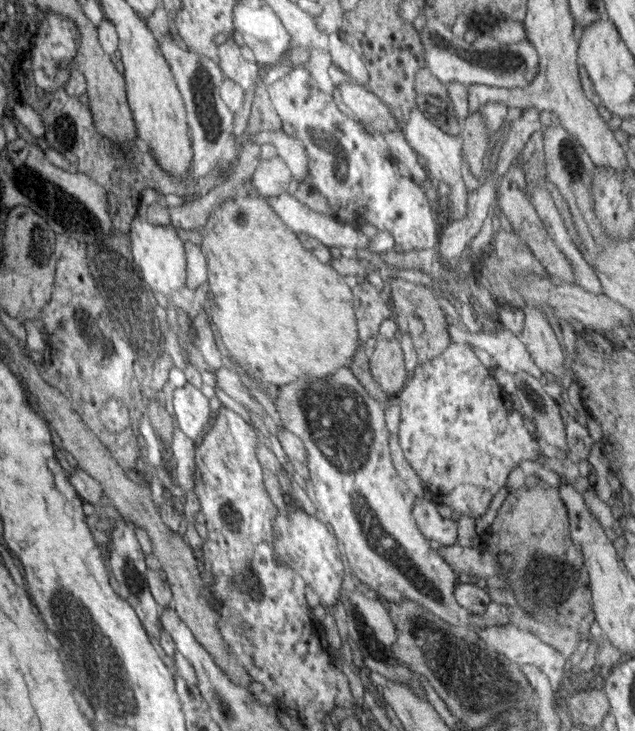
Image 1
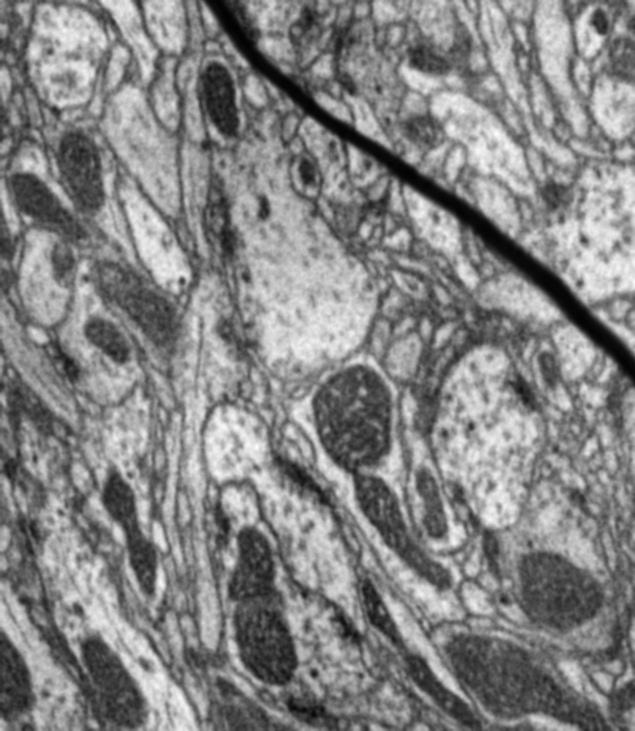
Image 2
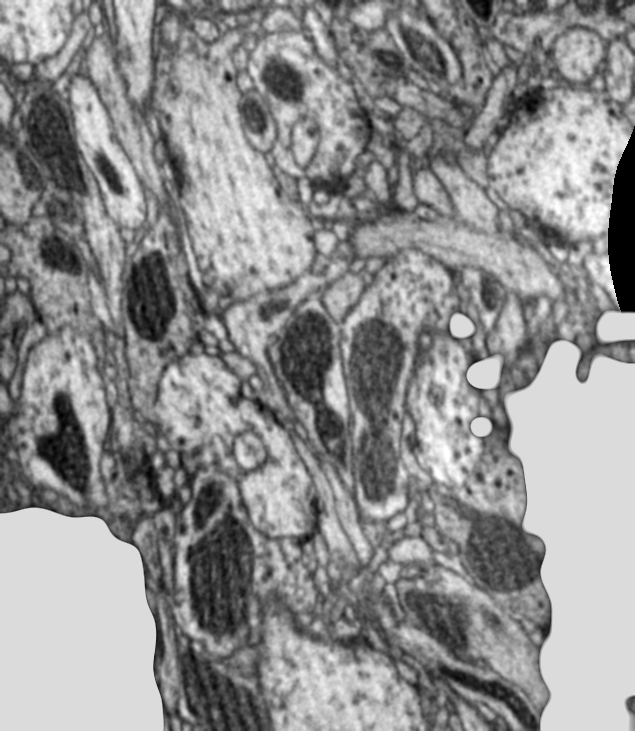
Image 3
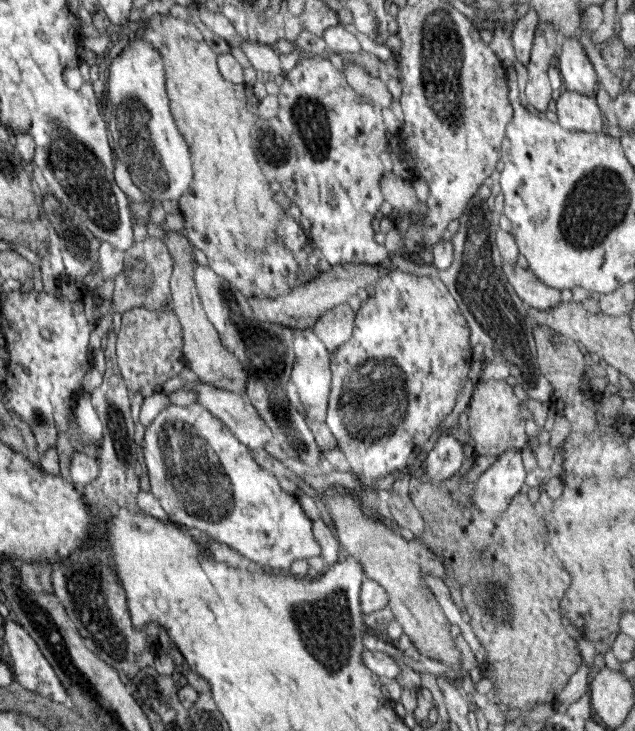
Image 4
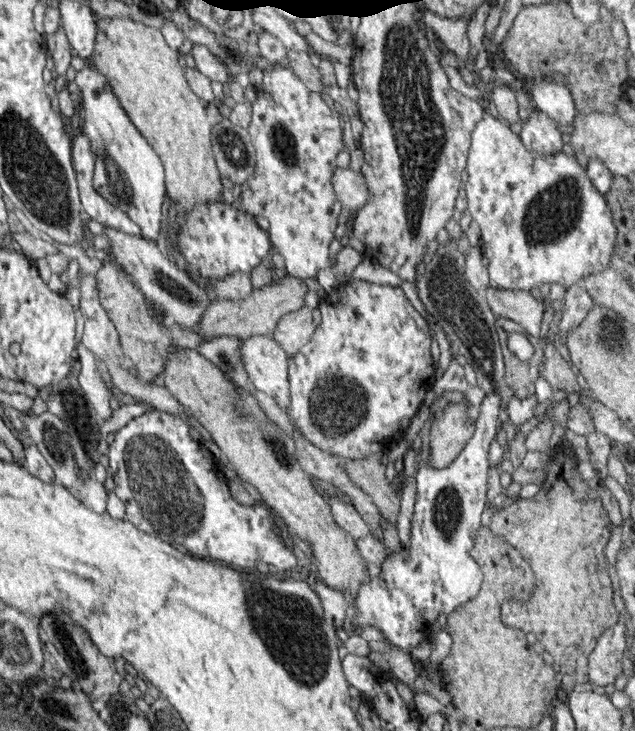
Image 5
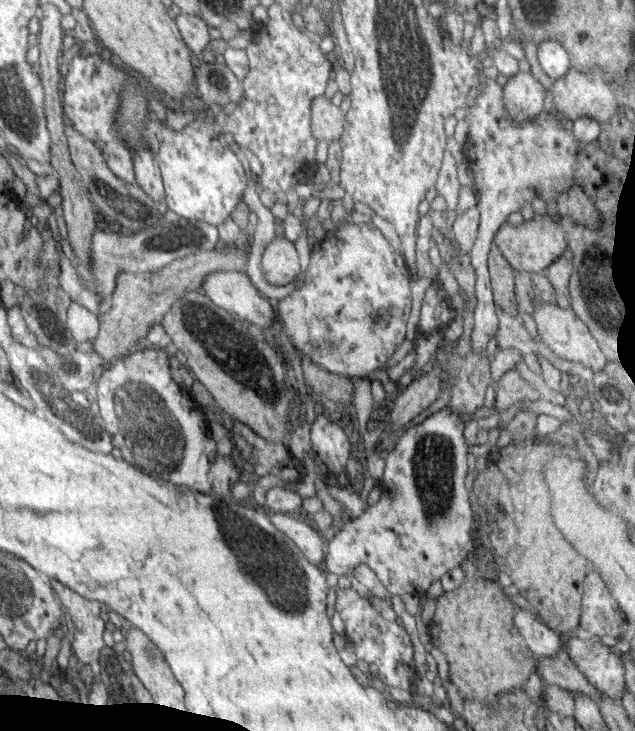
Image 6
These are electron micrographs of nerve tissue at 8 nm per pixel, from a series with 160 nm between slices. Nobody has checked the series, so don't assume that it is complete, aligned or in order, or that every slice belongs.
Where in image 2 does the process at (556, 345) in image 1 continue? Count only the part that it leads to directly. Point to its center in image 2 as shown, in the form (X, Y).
(577, 352)

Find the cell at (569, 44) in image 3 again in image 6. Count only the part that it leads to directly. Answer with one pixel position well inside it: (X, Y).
(524, 97)

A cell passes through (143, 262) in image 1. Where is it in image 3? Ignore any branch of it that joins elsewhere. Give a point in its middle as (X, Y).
(125, 199)

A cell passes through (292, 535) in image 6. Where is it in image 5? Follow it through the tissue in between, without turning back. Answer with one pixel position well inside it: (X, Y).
(336, 608)

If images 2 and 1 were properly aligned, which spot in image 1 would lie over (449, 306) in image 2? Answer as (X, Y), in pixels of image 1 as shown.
(418, 311)

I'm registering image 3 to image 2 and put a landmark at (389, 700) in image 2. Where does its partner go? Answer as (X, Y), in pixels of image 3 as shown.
(348, 644)

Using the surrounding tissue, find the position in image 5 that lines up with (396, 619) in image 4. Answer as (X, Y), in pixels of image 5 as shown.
(370, 630)

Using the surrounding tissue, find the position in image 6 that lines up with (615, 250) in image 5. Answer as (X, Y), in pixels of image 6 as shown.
(609, 194)

